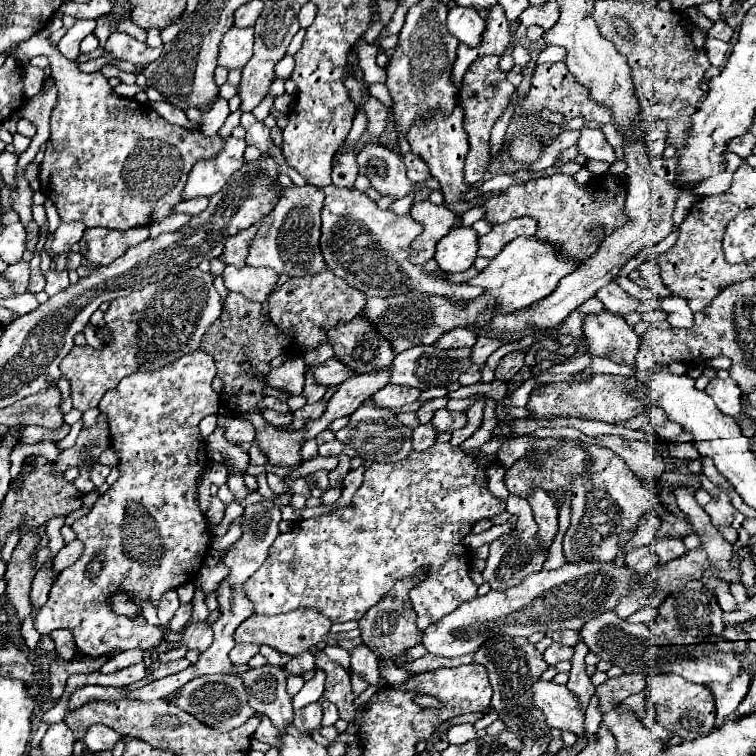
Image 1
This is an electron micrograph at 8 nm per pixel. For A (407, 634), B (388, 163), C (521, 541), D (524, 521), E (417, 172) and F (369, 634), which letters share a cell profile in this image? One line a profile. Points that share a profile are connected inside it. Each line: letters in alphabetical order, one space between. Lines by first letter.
A F
B
C D
E

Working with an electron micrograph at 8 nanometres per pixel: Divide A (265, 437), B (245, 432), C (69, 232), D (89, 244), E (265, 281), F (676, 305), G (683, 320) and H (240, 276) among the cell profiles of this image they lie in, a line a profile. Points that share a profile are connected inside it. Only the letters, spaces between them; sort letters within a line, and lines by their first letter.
A
B
C
D
E H
F G

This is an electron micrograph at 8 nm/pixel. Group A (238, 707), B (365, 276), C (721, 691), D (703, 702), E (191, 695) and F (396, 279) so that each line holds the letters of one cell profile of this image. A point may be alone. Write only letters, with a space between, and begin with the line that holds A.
A E
B F
C
D

